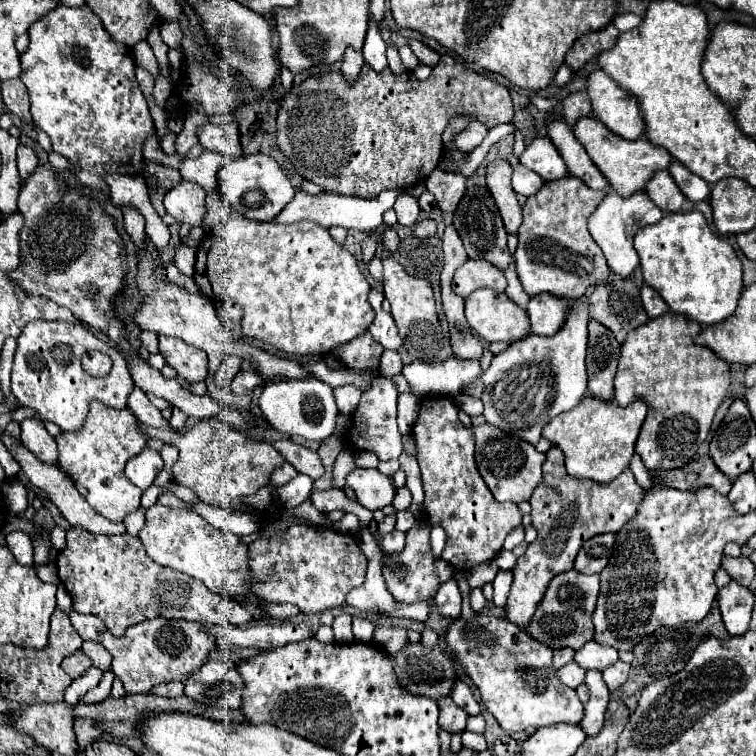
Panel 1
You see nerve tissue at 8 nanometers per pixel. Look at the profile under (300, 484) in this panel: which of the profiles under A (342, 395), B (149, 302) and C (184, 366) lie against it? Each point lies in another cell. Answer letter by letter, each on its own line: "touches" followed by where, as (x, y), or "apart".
A: apart
B: apart
C: apart

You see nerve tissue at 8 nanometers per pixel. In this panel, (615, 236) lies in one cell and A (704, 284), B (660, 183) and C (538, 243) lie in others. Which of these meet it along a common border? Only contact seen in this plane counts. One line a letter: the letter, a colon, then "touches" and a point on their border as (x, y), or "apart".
A: touches (636, 232)
B: touches (652, 201)
C: touches (593, 238)

